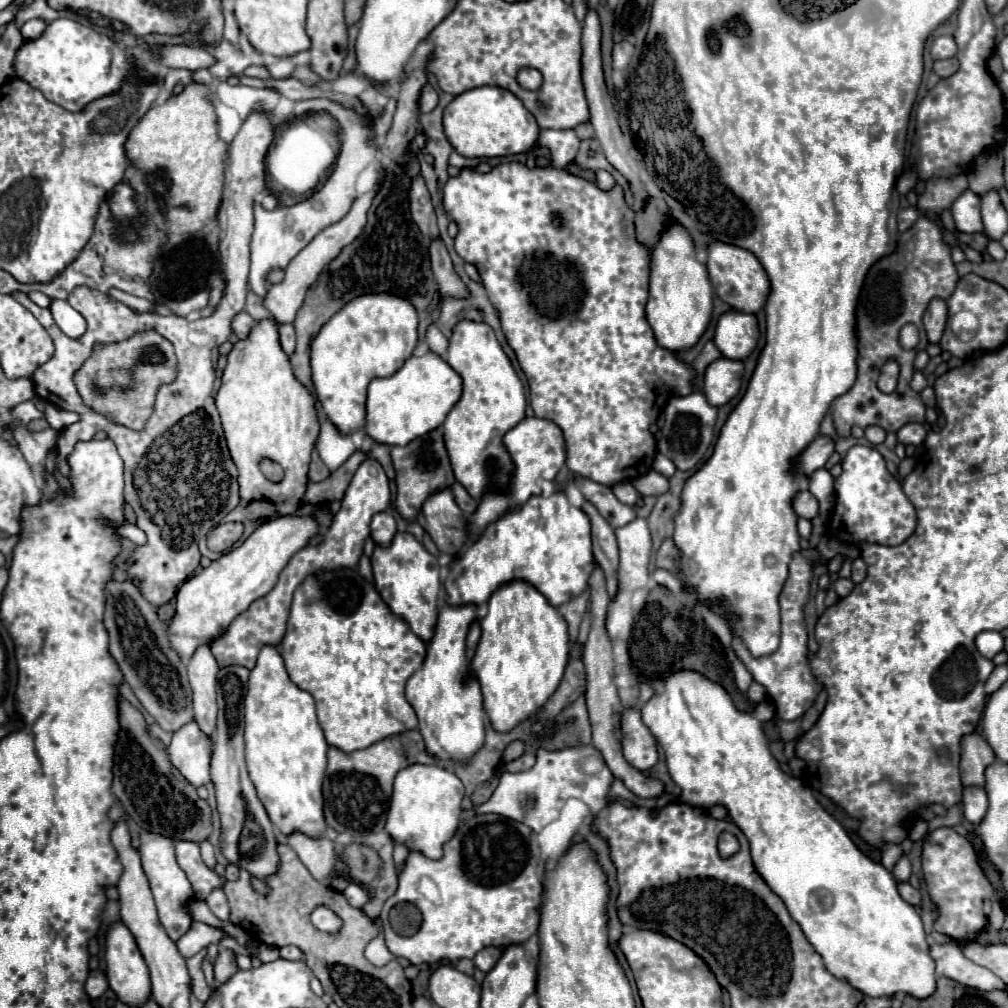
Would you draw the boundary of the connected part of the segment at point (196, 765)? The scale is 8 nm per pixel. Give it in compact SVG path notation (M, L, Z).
M189 722L181 726L167 748L171 764L193 784L195 788L211 782L209 762L211 762L211 738L197 726Z

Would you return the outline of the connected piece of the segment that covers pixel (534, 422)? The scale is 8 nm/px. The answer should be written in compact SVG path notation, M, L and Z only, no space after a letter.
M525 418L521 420L513 430L509 430L503 438L507 450L511 452L511 458L515 460L515 476L511 480L509 492L507 494L491 494L487 492L475 514L467 516L469 522L469 530L473 532L473 526L477 524L479 528L485 528L489 522L497 520L509 506L519 506L523 502L527 502L531 496L541 492L541 482L543 480L553 480L557 476L557 472L561 470L561 466L565 464L565 438L563 432L557 424L543 420L543 418Z

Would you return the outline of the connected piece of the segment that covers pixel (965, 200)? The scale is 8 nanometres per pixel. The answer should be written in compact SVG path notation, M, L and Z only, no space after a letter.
M971 190L963 192L955 204L951 206L951 214L953 214L953 220L955 220L955 226L959 232L965 232L965 234L975 234L975 232L981 232L983 230L983 224L981 224L981 212L979 212L979 196Z

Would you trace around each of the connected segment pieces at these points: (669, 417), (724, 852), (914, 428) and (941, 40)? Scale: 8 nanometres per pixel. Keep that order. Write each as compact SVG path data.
M693 392L689 396L673 396L663 412L665 412L665 426L661 430L661 440L657 444L657 450L663 456L667 456L677 466L677 470L695 468L713 442L717 408L711 406L701 392Z
M723 832L721 836L719 836L719 854L721 854L721 858L729 858L729 856L733 856L737 850L739 850L739 842L737 842L737 838L733 836L733 834L729 834L729 832Z
M905 424L897 430L897 442L901 444L913 444L919 446L925 440L925 428L921 424Z
M939 36L935 38L931 46L931 58L933 60L943 60L943 58L953 58L957 54L957 44L953 36Z

